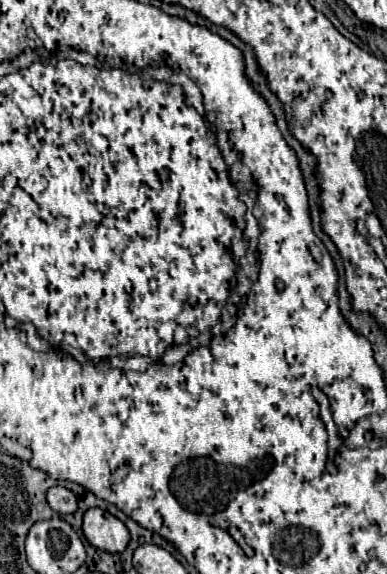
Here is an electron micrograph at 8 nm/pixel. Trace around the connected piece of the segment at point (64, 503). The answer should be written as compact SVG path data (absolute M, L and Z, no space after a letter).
M54 485L54 487L50 487L46 495L48 495L48 503L50 503L50 507L52 507L56 513L60 513L60 515L74 513L76 507L78 507L76 495L74 495L70 489L62 487L62 485Z

